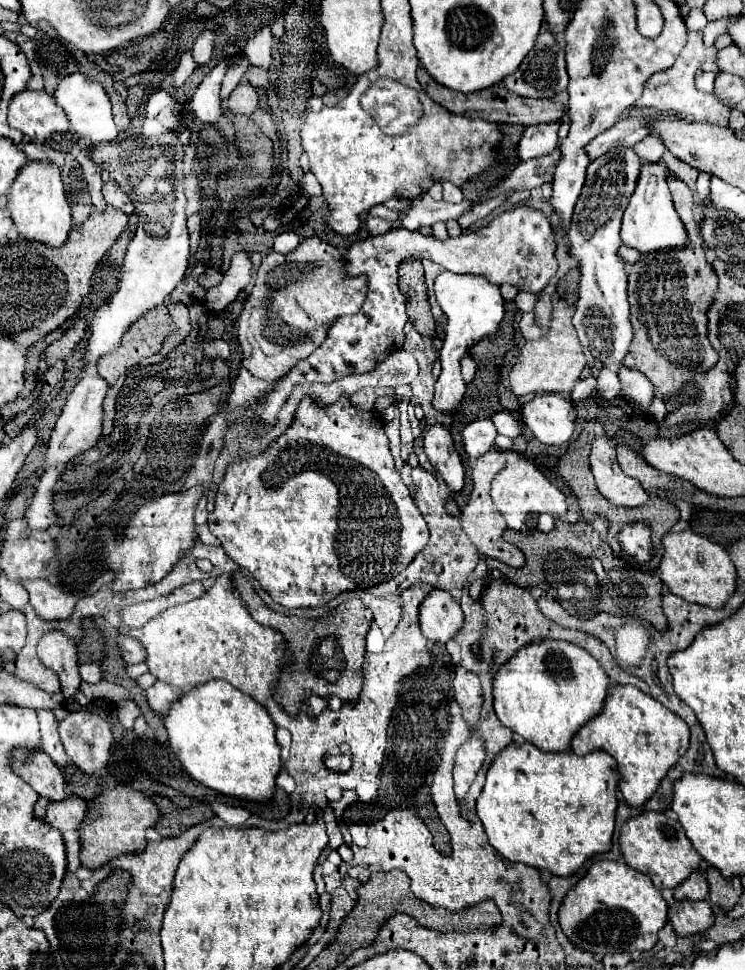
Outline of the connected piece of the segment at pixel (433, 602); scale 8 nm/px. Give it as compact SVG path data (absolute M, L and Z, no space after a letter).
M431 589L419 605L421 633L433 643L447 643L463 625L463 611L453 595Z

